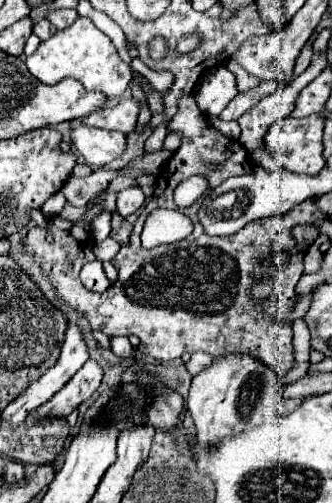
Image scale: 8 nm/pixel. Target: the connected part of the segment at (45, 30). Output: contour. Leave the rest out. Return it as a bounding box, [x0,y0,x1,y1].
[33,19,57,41]

